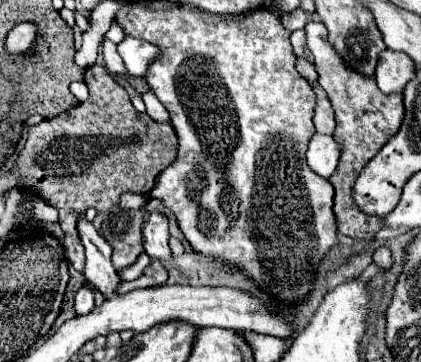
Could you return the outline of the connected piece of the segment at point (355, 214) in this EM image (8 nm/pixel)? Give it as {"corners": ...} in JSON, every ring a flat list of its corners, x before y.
{"corners":[[309,22,305,26,307,32,307,48,313,52,315,68,319,72,319,84,327,92,327,98,335,110,335,138,343,146,343,154,339,160,337,170,331,174,331,184,335,188,335,220,337,220,337,232,345,234,355,240,373,240,375,234,383,228,383,218,379,216,367,216,355,208,355,200,351,200,351,184,355,184,355,176,365,168,365,164,387,144,387,140,399,130,403,120,403,96,383,96,379,92,379,86,375,84,375,78,359,76,359,72,347,68,343,60,339,60,339,54,335,48,331,48,327,40,327,28,323,24]]}

